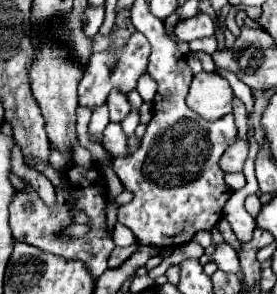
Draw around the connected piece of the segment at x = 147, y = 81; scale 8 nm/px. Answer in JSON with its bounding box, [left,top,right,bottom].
[137,75,157,103]

